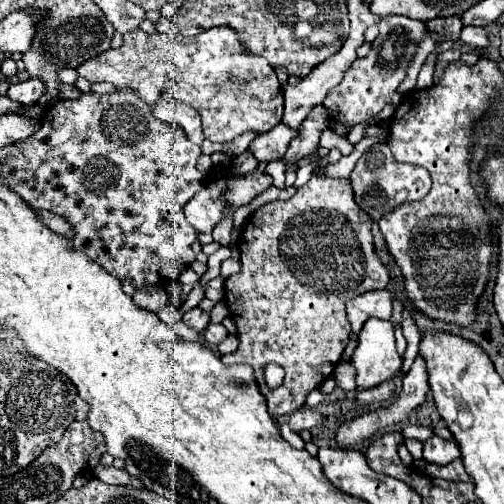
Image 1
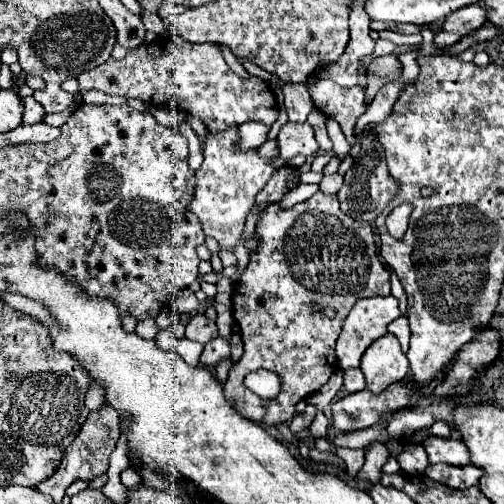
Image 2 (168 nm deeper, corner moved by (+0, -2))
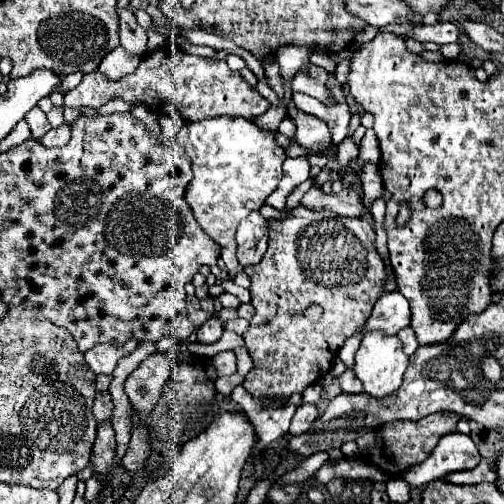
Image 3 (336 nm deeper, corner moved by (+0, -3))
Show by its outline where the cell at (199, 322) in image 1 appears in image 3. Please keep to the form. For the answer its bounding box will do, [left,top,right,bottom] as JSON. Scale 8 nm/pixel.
[196,318,222,344]

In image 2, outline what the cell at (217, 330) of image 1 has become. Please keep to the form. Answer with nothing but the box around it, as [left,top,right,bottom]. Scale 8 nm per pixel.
[200,335,230,367]

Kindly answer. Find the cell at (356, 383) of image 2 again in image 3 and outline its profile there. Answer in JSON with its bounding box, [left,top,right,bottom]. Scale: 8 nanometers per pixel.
[338,370,362,394]

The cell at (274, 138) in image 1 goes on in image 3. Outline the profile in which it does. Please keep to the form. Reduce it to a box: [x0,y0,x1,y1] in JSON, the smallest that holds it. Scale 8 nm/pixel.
[288,102,332,154]

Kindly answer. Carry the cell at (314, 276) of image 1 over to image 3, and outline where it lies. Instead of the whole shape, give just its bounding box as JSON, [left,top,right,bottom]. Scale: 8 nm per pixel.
[244,206,386,408]

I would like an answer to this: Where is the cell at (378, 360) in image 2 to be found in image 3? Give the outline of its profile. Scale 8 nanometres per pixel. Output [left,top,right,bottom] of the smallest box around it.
[352,332,408,398]

